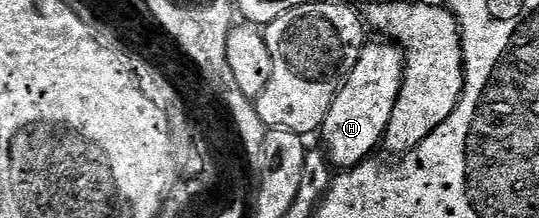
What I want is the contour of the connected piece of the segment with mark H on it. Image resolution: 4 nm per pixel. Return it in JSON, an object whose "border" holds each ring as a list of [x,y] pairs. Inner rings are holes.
{"border":[[[390,40],[377,41],[367,41],[366,45],[362,47],[362,51],[352,68],[352,72],[346,78],[346,81],[342,83],[336,100],[332,100],[332,108],[328,108],[328,116],[324,120],[320,131],[320,138],[326,141],[324,149],[331,163],[335,167],[342,166],[338,168],[358,166],[373,155],[370,153],[377,146],[379,149],[380,143],[386,137],[388,120],[392,120],[392,108],[396,108],[396,100],[400,96],[402,77],[404,76],[404,68],[406,67],[402,48]]]}

